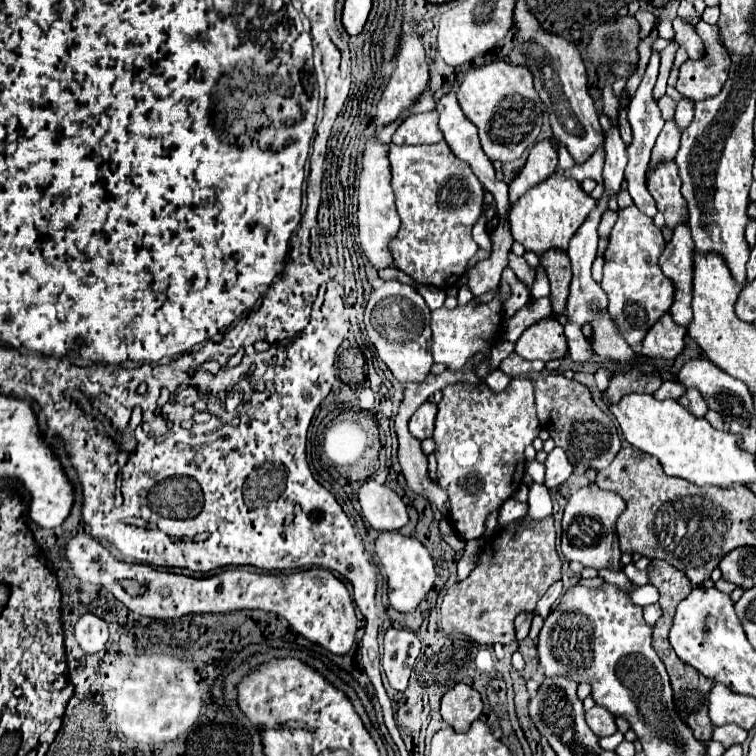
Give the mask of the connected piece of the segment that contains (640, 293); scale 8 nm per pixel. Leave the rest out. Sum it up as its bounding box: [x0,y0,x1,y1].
[599,206,673,346]

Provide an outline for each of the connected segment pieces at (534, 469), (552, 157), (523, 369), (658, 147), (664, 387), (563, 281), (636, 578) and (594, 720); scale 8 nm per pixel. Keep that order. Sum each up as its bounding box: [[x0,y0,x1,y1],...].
[[525,460,545,484],[509,140,557,202],[499,352,545,376],[651,120,681,166],[653,380,685,400],[539,250,571,314],[623,564,649,586],[585,706,617,738]]

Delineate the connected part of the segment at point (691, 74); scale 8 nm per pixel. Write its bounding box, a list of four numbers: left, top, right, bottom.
[675,22,729,100]

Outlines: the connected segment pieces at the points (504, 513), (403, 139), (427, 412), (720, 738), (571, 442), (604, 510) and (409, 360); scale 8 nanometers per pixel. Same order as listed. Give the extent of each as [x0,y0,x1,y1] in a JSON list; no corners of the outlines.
[[497,498,527,532],[393,112,443,144],[409,402,437,440],[713,724,747,748],[533,372,621,472],[561,484,625,570],[363,280,433,384]]

